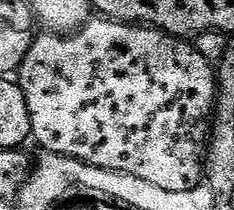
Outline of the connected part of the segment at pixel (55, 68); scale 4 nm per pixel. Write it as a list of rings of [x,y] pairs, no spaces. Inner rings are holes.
[[[101,16],[91,17],[85,26],[79,26],[73,32],[42,33],[31,42],[21,66],[16,71],[16,81],[22,87],[24,99],[28,104],[33,141],[38,141],[46,149],[47,155],[59,154],[62,158],[74,158],[77,162],[83,162],[85,166],[140,176],[140,180],[148,180],[148,184],[156,184],[156,188],[164,188],[168,192],[188,192],[192,188],[203,185],[204,159],[208,154],[208,139],[212,134],[212,115],[216,110],[216,70],[200,51],[196,50],[189,41],[175,38],[165,30],[145,24],[115,22],[113,18]]]

